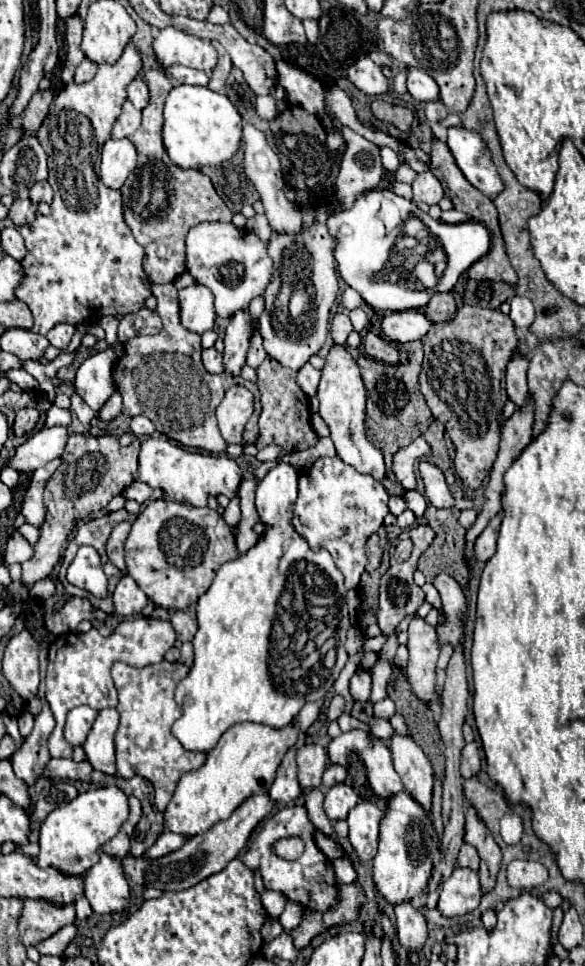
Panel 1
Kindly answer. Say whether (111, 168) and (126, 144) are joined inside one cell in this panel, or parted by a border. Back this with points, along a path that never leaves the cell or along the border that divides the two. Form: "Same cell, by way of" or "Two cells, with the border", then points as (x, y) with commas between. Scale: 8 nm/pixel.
Same cell, by way of (122, 158)

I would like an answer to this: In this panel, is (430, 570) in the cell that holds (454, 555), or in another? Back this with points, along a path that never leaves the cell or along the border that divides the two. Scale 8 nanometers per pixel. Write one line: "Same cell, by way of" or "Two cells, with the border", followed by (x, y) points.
Same cell, by way of (442, 563)

